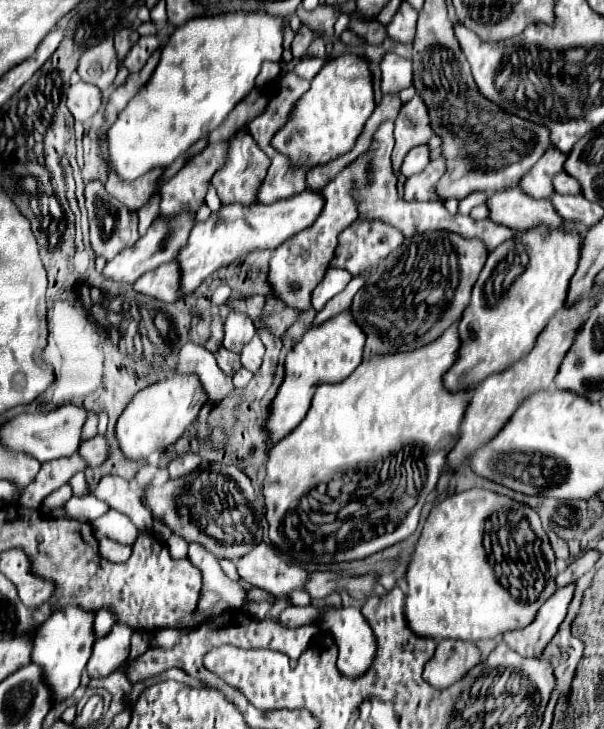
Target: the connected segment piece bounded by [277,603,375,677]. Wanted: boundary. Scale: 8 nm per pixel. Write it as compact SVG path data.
M311 603L305 605L305 607L289 605L289 607L285 607L279 613L277 623L283 625L283 627L301 627L301 625L317 625L319 623L321 629L329 631L333 635L335 643L339 645L337 667L347 677L357 677L357 675L365 673L367 667L373 661L373 655L375 655L375 637L373 637L371 627L367 625L367 621L363 619L363 615L361 615L361 611L357 607L335 607L335 605L317 607L317 605L311 605Z

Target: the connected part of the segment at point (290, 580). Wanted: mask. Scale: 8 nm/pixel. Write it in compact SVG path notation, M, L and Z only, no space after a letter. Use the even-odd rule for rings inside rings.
M259 543L235 565L243 581L253 587L265 589L279 599L287 597L295 589L303 589L303 583L309 577L303 567L289 561L286 555L265 543Z

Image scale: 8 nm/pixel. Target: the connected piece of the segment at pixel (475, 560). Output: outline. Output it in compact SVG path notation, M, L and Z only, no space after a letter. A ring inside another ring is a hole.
M469 489L455 493L433 507L415 553L407 567L407 601L405 617L411 629L421 637L431 639L497 639L507 631L527 627L541 605L557 591L555 553L545 531L541 533L541 551L547 561L547 571L533 577L527 587L527 601L515 599L501 587L483 545L485 519L503 505L515 505L511 497L487 489Z

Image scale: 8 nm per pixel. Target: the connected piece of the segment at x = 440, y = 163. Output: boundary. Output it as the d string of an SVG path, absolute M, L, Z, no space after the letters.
M437 157L431 159L431 163L417 175L407 177L405 181L405 199L407 201L437 201L437 203L445 203L439 195L437 195L437 183L441 179L441 175L445 175L447 167L445 167L445 157Z

